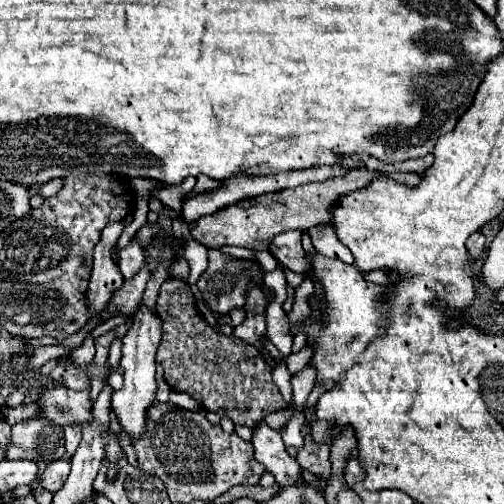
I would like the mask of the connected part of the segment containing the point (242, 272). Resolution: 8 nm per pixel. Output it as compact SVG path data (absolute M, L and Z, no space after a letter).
M209 249L209 267L207 271L201 275L197 287L205 299L205 303L219 315L227 315L229 311L233 309L241 309L247 301L247 285L253 281L257 283L259 289L263 289L263 271L261 271L261 265L251 259L237 259L237 257L231 257L231 255L223 255L221 251L217 249Z

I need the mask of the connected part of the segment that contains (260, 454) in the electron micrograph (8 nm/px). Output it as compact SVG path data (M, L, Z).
M261 421L253 429L253 447L255 447L255 459L265 465L269 473L275 475L277 485L295 485L299 477L299 463L295 457L291 457L285 449L285 443L281 439L281 431L271 429L265 421Z

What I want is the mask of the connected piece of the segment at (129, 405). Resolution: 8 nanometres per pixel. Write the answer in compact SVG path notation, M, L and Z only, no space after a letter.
M145 305L139 307L139 311L133 317L131 329L123 337L123 357L121 357L121 367L123 367L123 377L125 385L123 389L113 393L113 413L121 425L121 429L127 433L131 445L141 439L145 433L145 421L147 421L147 409L155 401L157 393L157 381L155 381L155 351L161 341L161 319L155 317Z

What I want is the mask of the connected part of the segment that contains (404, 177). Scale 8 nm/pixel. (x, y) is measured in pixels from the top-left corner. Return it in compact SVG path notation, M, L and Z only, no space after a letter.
M393 173L391 179L395 183L405 183L407 187L413 187L413 185L417 185L421 181L421 175L419 173Z

